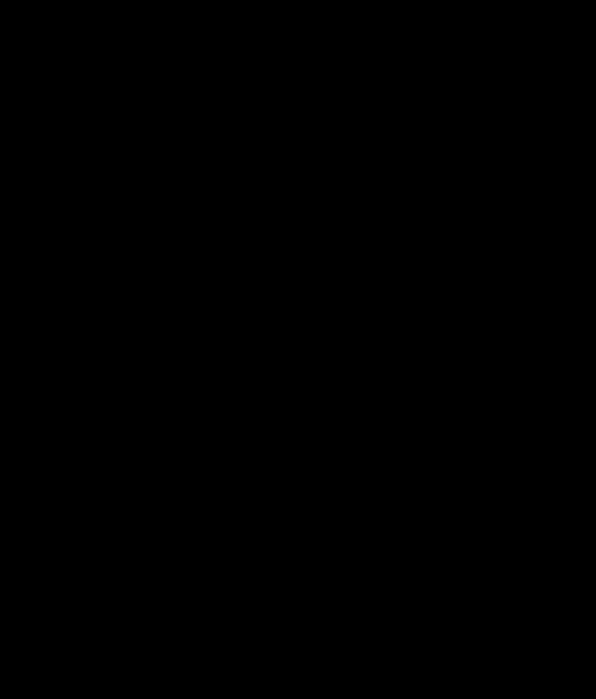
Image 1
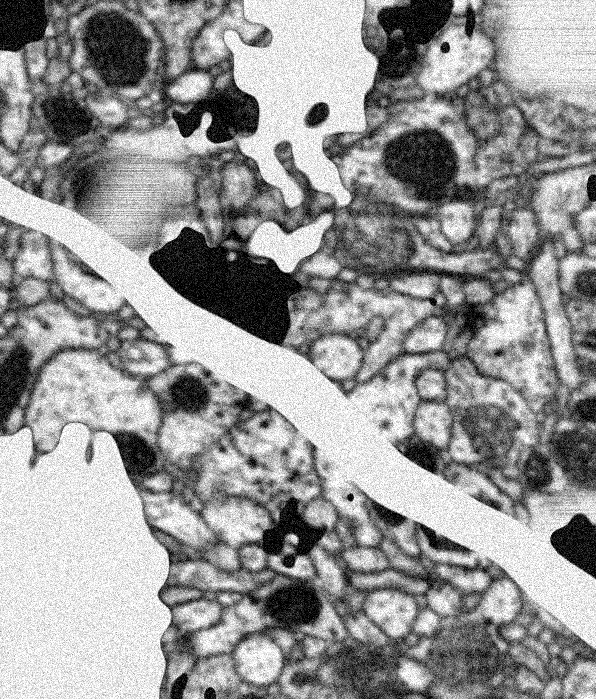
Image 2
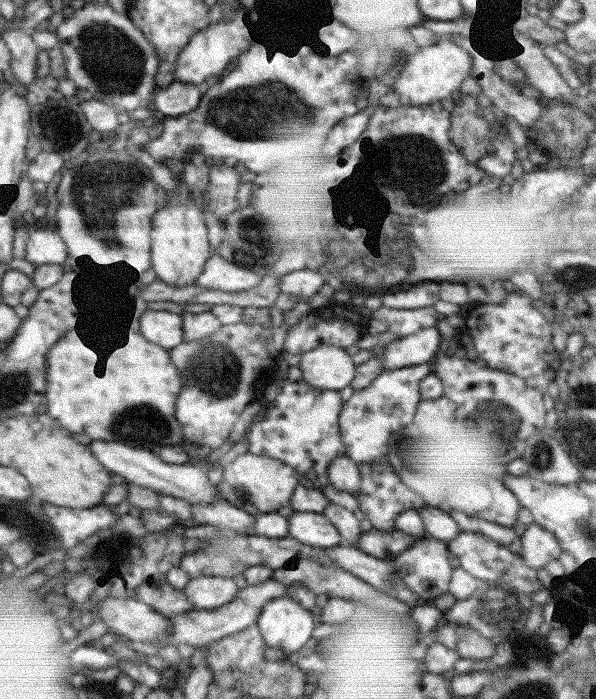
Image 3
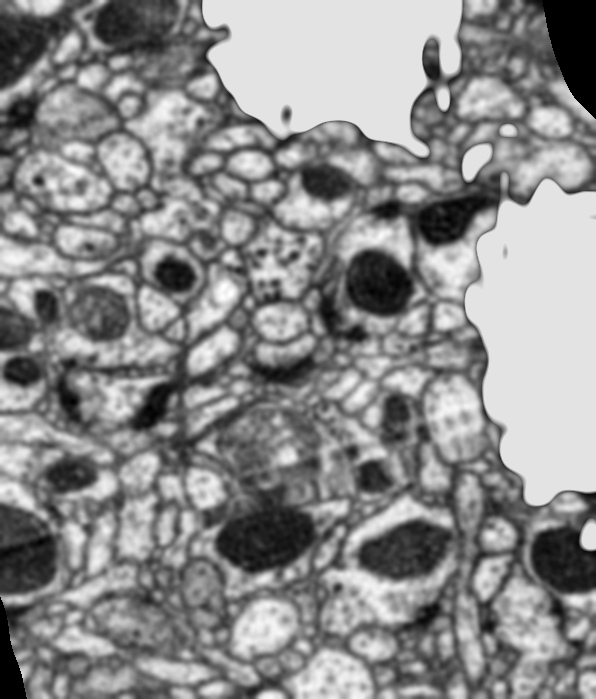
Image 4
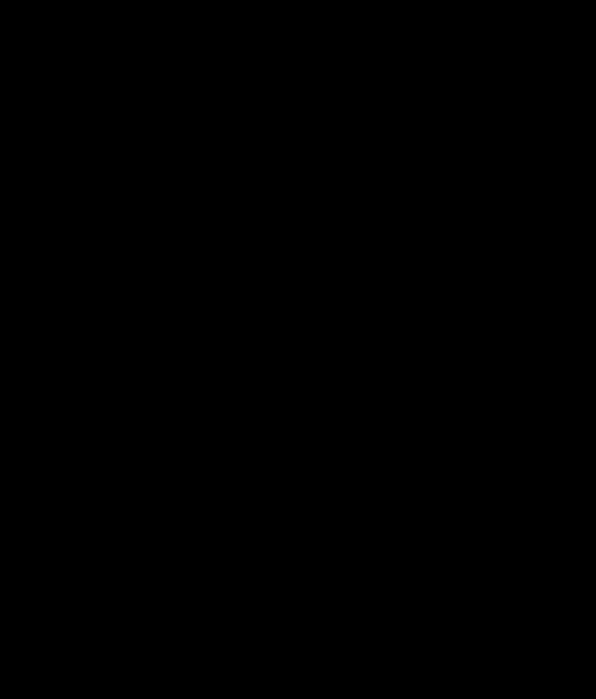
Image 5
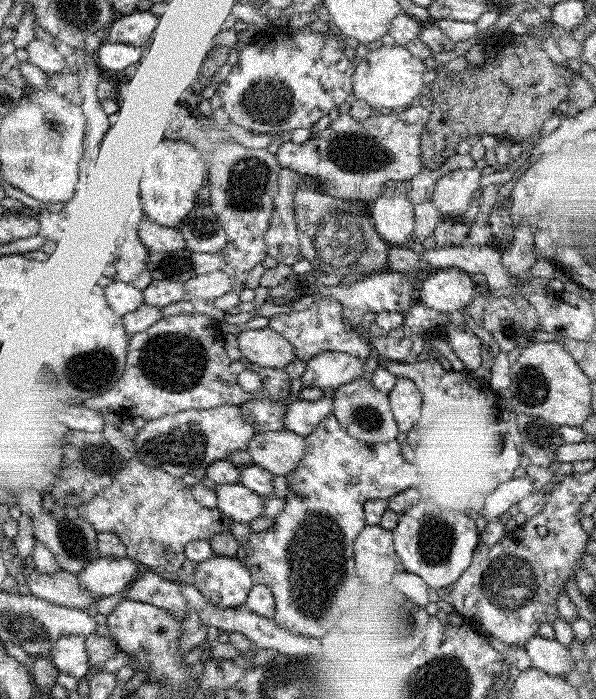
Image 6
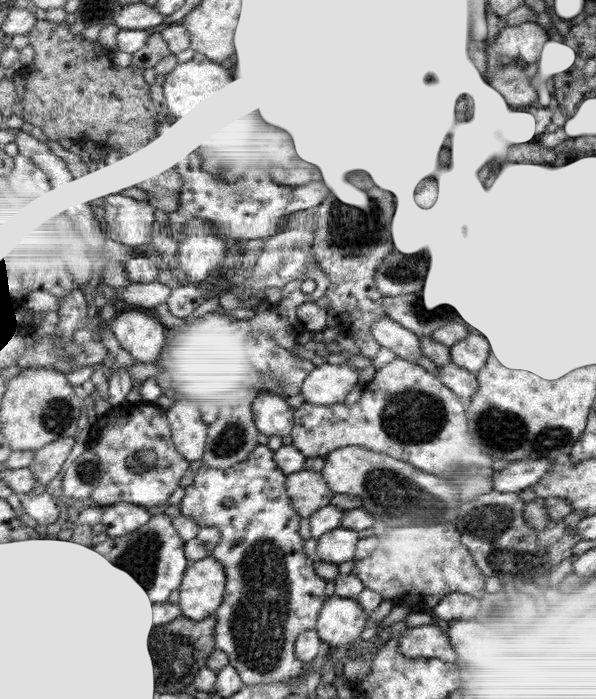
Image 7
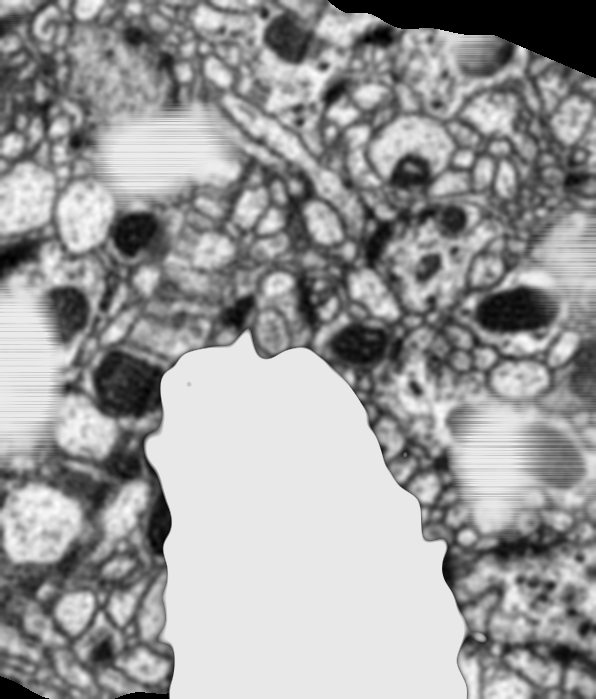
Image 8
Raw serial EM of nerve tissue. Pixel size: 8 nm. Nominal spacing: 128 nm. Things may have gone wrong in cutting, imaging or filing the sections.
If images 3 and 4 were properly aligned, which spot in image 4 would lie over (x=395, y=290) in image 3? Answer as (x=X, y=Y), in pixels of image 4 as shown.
(x=230, y=417)

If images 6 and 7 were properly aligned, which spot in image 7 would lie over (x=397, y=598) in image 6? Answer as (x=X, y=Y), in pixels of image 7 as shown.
(x=166, y=631)

